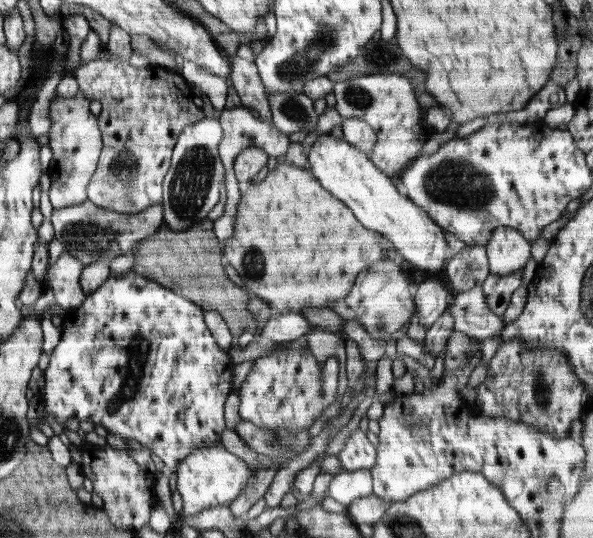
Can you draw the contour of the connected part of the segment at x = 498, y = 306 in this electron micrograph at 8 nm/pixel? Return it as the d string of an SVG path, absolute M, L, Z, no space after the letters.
M524 267L520 271L515 271L515 274L509 276L499 276L490 274L481 287L483 287L483 295L485 301L489 305L489 309L495 315L503 316L507 306L511 301L513 292L516 287L521 285L521 276Z

